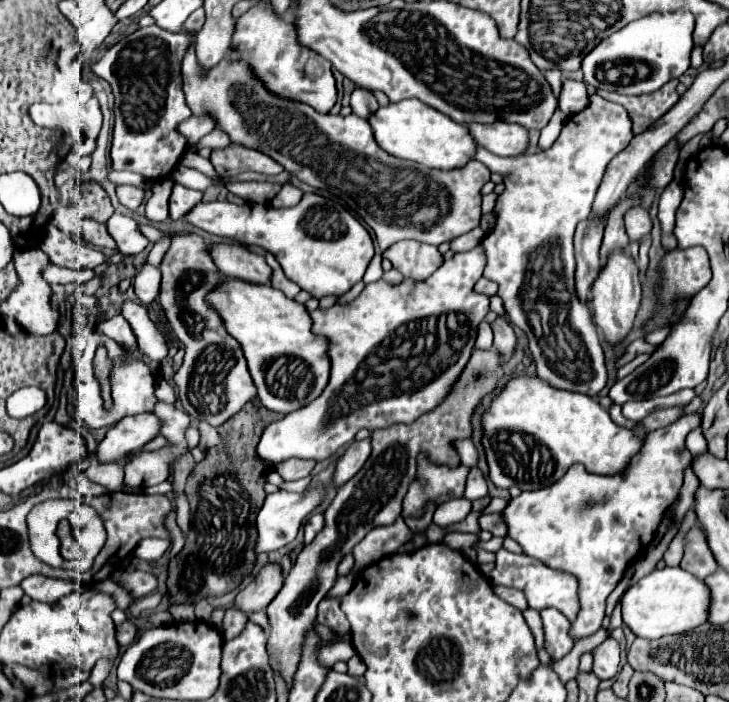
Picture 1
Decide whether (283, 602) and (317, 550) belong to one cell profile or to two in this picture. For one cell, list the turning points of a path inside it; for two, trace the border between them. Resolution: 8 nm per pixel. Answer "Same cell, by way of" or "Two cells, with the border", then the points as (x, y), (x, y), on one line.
Same cell, by way of (306, 577)

